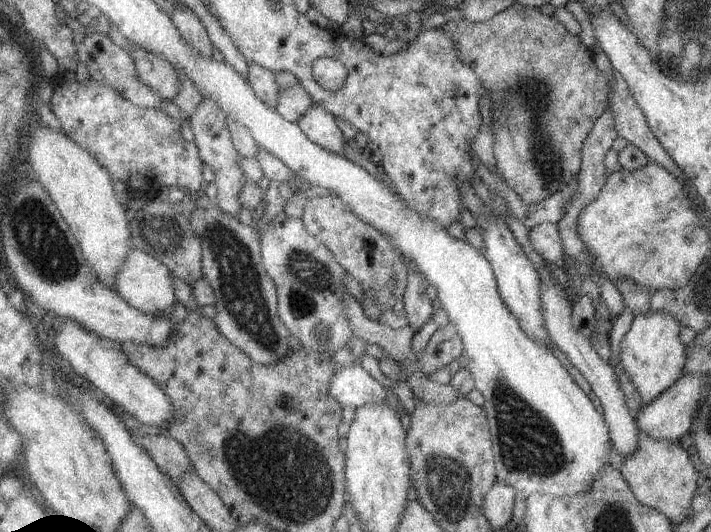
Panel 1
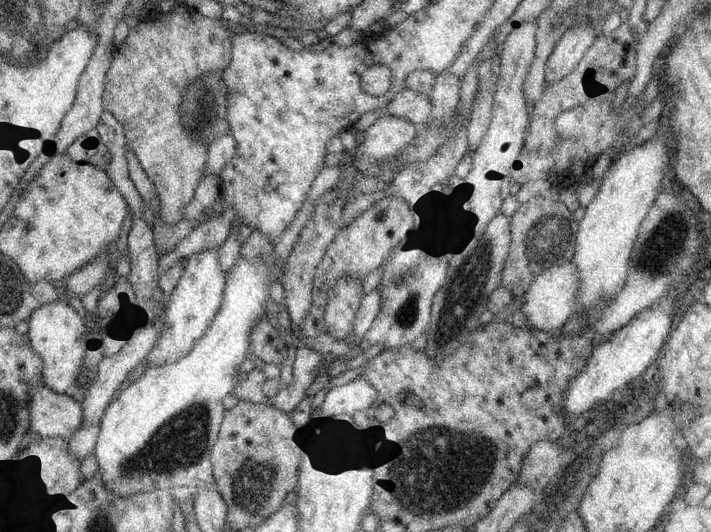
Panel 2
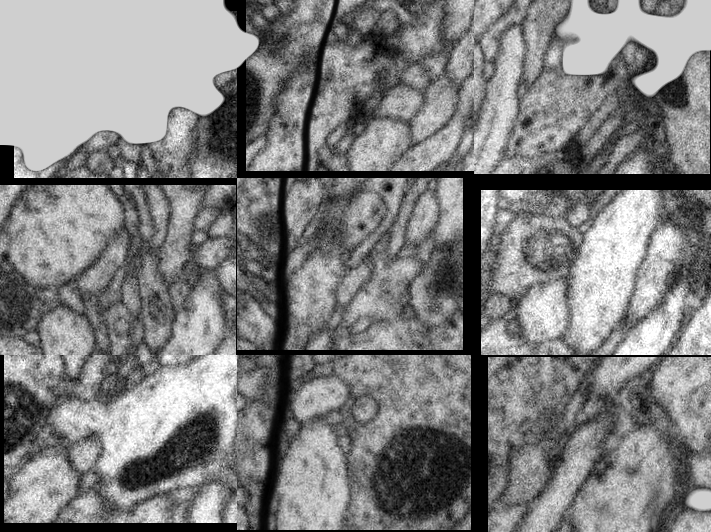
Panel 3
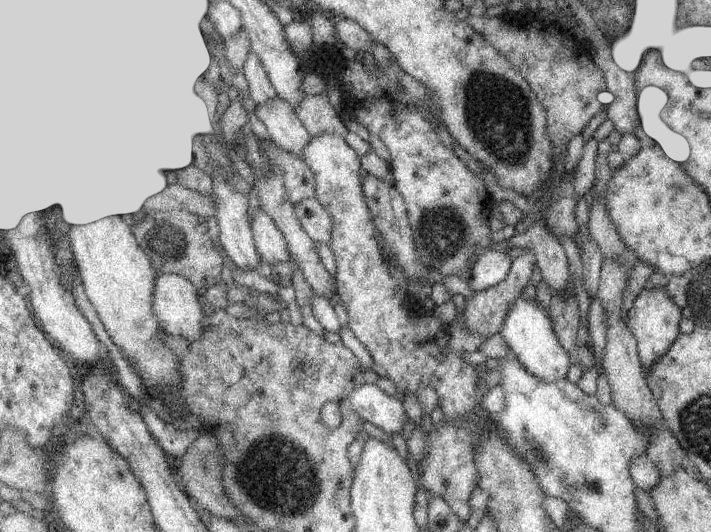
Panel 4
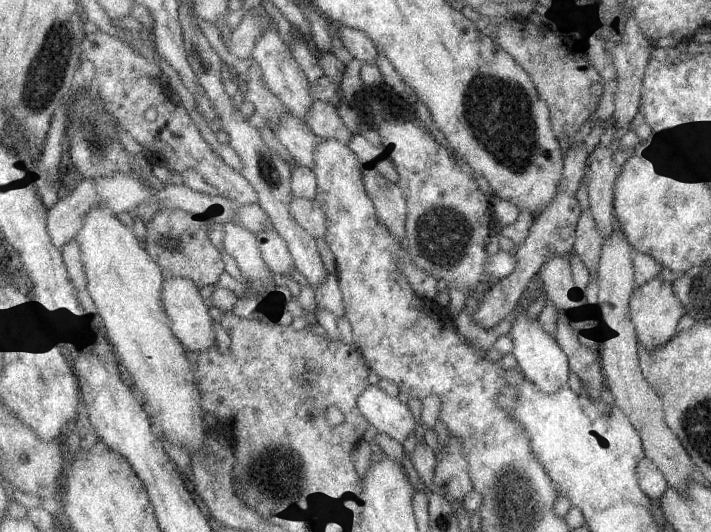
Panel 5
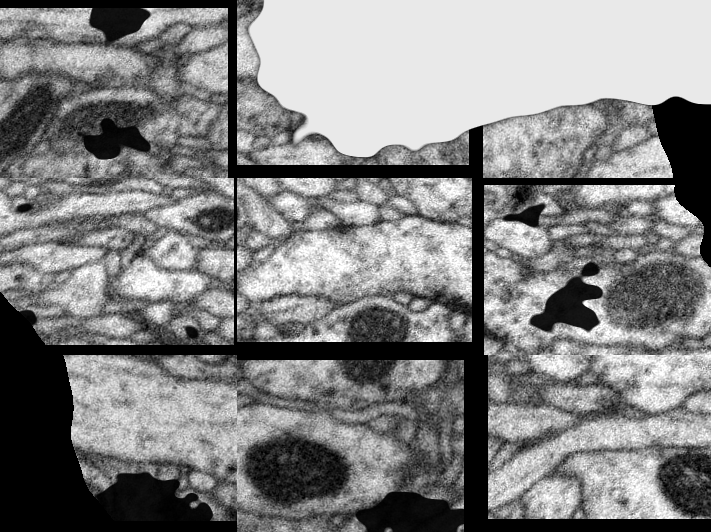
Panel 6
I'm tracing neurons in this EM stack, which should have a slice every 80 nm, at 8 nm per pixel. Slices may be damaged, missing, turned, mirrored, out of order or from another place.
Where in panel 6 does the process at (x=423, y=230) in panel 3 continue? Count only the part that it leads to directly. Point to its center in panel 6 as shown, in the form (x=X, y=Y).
(x=306, y=182)

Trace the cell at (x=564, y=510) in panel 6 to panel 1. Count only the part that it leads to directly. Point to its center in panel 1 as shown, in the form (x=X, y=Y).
(x=651, y=354)

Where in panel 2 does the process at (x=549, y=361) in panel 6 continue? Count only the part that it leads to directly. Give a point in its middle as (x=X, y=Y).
(x=200, y=293)

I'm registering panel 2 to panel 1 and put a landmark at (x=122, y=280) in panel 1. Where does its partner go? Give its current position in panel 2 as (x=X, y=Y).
(x=588, y=281)

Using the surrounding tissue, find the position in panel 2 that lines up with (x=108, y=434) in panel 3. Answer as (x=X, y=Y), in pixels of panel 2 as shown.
(x=98, y=436)

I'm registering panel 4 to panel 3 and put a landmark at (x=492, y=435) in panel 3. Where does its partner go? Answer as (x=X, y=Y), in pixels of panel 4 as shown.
(x=224, y=434)

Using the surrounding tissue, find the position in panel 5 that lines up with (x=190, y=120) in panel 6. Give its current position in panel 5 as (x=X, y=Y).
(x=148, y=206)

